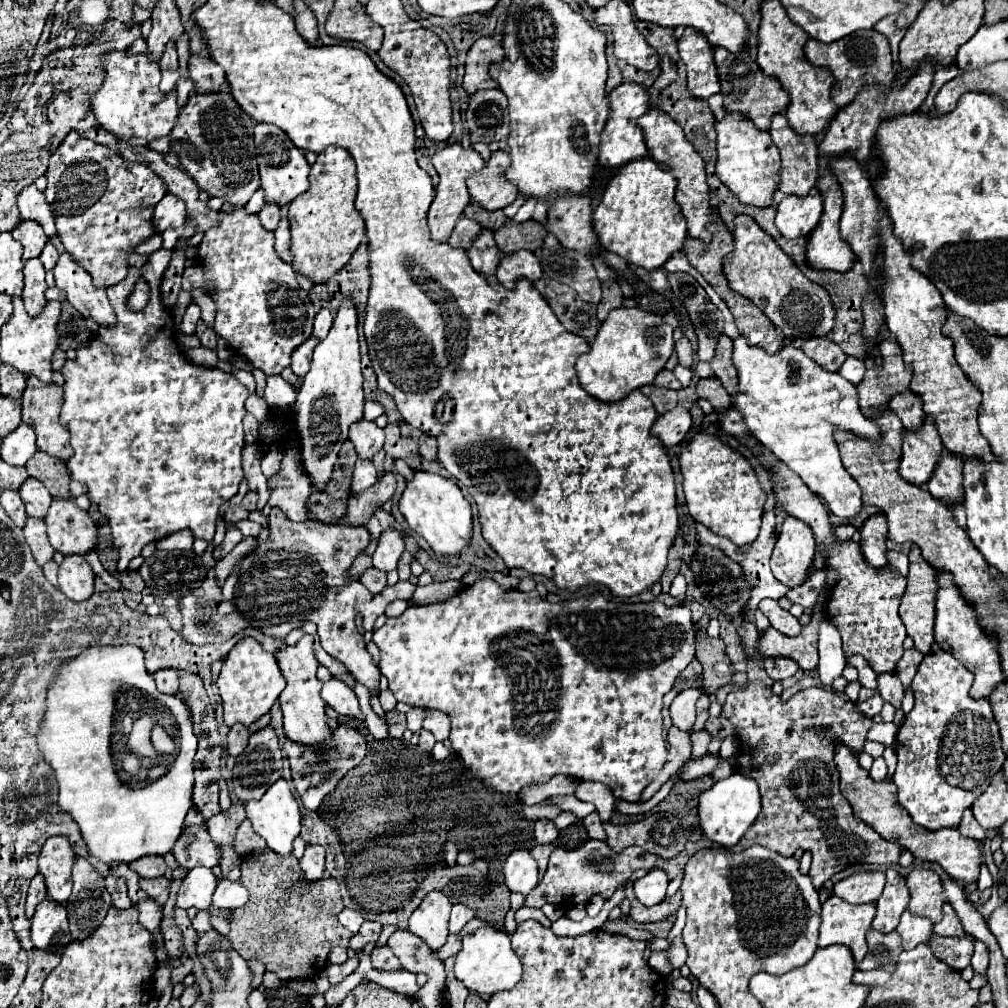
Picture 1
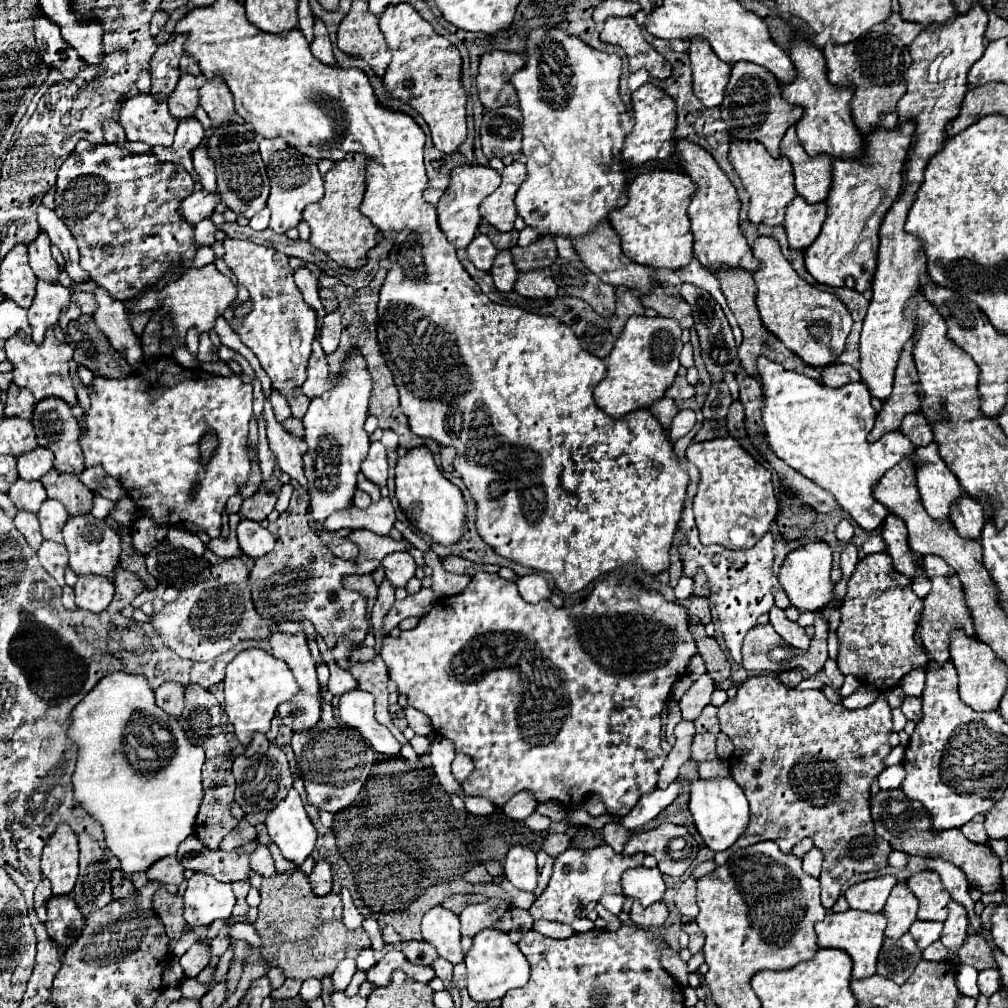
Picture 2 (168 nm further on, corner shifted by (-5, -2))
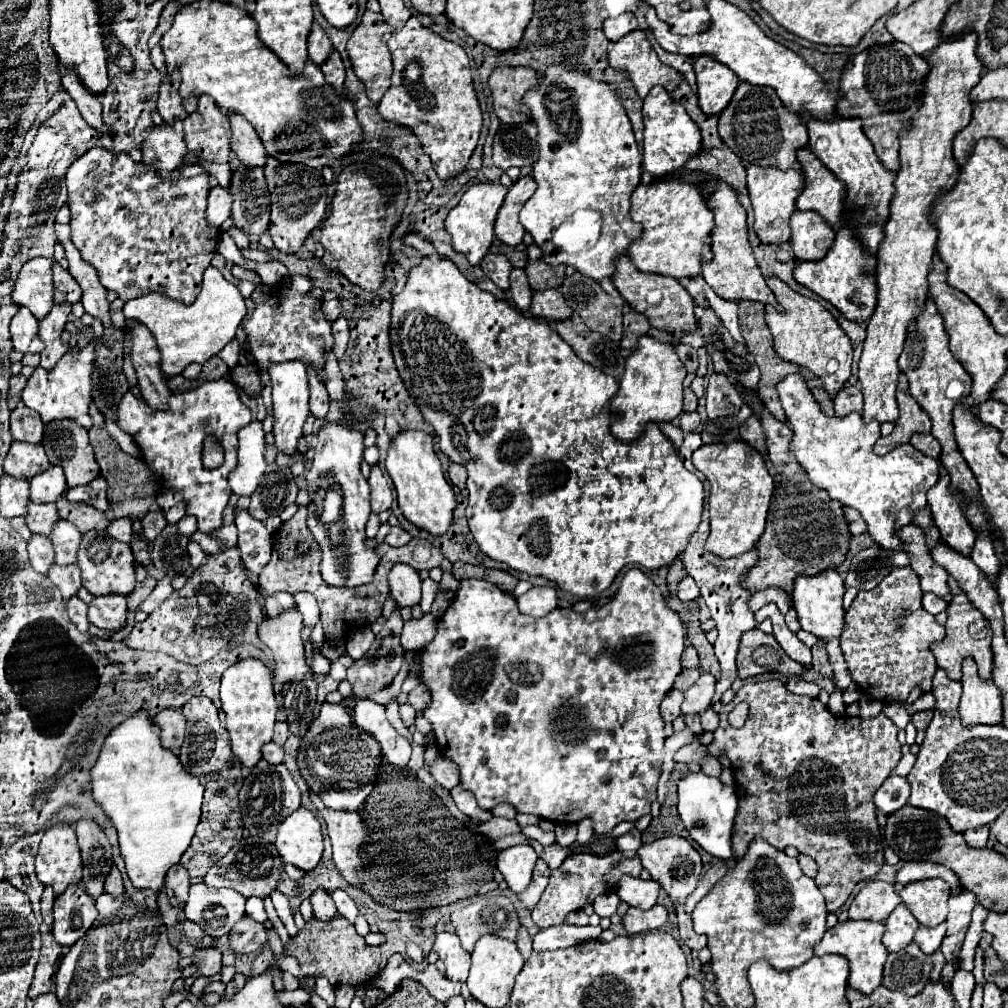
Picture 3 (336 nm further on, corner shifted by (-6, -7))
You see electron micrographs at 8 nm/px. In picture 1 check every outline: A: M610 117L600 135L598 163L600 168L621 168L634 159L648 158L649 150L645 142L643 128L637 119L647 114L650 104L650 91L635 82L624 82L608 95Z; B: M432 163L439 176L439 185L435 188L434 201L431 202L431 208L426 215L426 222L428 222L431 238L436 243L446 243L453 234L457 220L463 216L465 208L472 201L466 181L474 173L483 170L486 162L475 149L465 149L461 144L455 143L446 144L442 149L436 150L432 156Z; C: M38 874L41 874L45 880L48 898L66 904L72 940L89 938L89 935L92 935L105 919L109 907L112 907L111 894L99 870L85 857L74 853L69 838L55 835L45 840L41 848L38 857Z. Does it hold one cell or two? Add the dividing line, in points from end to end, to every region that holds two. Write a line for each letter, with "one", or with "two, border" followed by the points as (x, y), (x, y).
A: one
B: one
C: two, border (76, 855), (71, 867), (72, 884), (66, 903)

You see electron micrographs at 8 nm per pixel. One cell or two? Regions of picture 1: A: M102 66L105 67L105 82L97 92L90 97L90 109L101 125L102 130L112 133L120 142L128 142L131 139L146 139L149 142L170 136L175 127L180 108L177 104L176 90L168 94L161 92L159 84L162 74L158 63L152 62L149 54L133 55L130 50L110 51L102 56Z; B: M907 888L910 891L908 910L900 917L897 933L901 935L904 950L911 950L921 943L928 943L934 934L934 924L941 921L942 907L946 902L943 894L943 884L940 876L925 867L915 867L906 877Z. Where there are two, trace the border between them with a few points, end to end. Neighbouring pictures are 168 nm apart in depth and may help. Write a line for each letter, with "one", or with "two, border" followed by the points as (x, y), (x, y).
A: one
B: two, border (907, 910), (913, 914), (925, 916), (933, 924)

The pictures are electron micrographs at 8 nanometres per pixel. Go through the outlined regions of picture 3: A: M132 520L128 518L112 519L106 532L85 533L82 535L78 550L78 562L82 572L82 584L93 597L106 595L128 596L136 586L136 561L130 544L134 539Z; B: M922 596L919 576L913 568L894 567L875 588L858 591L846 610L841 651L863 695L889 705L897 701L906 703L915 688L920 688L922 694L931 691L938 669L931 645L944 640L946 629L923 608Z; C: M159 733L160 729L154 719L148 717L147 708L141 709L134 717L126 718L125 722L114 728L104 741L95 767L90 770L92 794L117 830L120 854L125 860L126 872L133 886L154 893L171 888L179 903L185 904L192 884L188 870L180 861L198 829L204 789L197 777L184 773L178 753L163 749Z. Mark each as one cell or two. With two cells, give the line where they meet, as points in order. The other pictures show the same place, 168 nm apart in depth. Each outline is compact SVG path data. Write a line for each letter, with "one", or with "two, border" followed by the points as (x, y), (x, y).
A: two, border (105, 532), (117, 539), (129, 545)
B: one
C: two, border (180, 863), (173, 865), (166, 872), (165, 887)

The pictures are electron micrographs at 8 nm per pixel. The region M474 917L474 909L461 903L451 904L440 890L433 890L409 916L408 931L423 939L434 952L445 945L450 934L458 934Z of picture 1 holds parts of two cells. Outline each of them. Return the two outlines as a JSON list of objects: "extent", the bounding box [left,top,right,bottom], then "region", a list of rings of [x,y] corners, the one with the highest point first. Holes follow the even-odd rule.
[{"extent":[408,890,451,950],"region":[[[440,890],[430,891],[419,907],[409,916],[408,931],[423,939],[431,950],[445,945],[449,934],[448,924],[451,901]]]},{"extent":[448,903,476,934],"region":[[[461,903],[452,904],[448,930],[449,934],[458,934],[468,921],[476,917],[475,910]]]}]

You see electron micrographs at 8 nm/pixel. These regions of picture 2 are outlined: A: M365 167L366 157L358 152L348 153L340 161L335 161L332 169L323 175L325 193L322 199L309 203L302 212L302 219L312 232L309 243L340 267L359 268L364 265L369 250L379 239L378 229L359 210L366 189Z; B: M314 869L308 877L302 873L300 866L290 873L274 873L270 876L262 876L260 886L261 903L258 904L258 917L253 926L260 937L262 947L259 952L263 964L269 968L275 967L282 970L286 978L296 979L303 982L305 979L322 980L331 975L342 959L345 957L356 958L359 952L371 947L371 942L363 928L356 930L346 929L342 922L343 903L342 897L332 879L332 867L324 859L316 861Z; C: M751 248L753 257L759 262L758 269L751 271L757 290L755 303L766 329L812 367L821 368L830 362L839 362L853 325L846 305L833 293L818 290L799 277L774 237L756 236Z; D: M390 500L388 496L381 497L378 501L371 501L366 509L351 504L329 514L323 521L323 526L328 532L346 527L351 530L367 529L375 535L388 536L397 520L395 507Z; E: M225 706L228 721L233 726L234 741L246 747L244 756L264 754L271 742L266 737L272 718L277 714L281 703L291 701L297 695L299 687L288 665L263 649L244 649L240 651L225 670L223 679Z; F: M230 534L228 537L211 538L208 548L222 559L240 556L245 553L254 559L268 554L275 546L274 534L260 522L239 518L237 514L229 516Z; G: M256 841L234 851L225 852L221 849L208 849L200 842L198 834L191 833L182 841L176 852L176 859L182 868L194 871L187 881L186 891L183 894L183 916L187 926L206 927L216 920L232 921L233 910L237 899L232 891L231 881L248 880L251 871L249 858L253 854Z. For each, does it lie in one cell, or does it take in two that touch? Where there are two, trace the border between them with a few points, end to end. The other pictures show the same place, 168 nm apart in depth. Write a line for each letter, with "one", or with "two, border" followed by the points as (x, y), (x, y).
A: one
B: two, border (308, 877), (309, 885), (319, 895), (326, 894), (334, 889)
C: one
D: one
E: two, border (264, 734), (256, 731), (248, 743), (244, 745)
F: two, border (239, 518), (236, 525), (236, 536), (242, 553)
G: two, border (194, 872), (196, 870), (207, 872), (218, 880), (230, 882)

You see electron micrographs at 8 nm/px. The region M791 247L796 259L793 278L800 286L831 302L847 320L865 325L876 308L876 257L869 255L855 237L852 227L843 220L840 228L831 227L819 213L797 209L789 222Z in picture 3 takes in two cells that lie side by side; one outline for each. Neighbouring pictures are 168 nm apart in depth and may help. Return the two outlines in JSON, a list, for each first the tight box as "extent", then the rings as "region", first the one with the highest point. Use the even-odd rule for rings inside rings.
[{"extent":[789,209,837,262],"region":[[[797,209],[789,222],[791,247],[796,261],[818,262],[827,255],[836,238],[837,228],[831,227],[819,213]]]},{"extent":[793,220,877,325],"region":[[[843,220],[841,227],[837,228],[835,241],[827,255],[818,262],[796,261],[793,278],[800,286],[807,287],[817,296],[831,302],[847,320],[865,325],[866,321],[871,319],[877,303],[876,264],[876,257],[863,249],[848,221]]]}]

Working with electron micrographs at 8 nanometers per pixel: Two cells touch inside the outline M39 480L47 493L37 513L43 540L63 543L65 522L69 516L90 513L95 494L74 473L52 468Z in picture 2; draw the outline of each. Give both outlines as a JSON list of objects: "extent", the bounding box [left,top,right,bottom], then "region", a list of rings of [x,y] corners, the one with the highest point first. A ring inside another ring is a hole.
[{"extent":[39,468,95,516],"region":[[[52,468],[39,480],[47,493],[47,498],[58,499],[69,516],[90,513],[95,494],[80,481],[79,476]]]},{"extent":[37,498,69,543],"region":[[[46,498],[40,505],[37,519],[43,540],[63,543],[62,528],[69,519],[69,513],[58,499]]]}]

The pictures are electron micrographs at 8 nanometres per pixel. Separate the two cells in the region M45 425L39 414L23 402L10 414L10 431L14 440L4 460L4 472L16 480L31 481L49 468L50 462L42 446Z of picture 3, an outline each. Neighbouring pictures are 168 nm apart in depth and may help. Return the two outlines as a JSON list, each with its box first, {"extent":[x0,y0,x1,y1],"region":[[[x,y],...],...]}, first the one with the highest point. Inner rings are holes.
[{"extent":[10,402,45,445],"region":[[[23,402],[10,414],[10,431],[14,441],[27,442],[28,445],[42,445],[45,425],[39,414]]]},{"extent":[4,442,50,481],"region":[[[13,442],[4,460],[4,472],[16,480],[31,481],[49,468],[50,462],[42,445]]]}]

